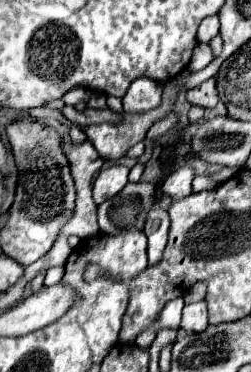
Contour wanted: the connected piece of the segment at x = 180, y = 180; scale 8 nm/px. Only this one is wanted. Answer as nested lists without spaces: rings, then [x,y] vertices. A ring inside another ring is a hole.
[[[183,165],[181,169],[177,169],[173,175],[169,175],[163,183],[163,191],[173,197],[173,199],[181,199],[187,197],[191,193],[191,181],[195,177],[195,169],[189,165]]]

